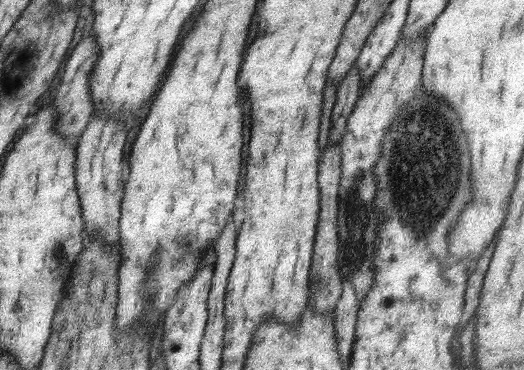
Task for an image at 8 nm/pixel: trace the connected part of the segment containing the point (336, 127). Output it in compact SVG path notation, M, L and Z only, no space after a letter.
M357 62L345 78L338 84L336 101L332 110L329 142L340 144L342 132L347 124L348 114L360 97L362 82Z

